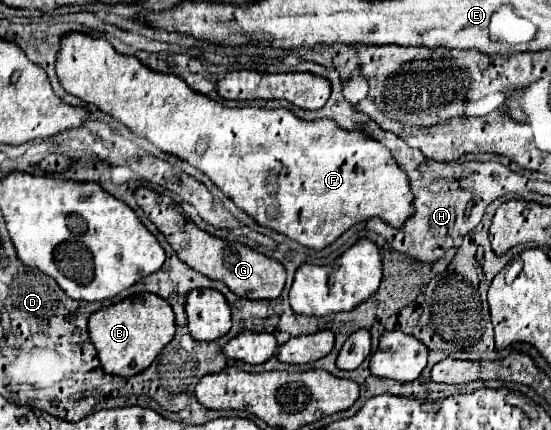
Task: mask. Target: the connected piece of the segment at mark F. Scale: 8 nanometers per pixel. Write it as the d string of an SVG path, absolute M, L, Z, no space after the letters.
M80 32L64 34L60 38L56 74L68 94L84 100L86 104L94 104L116 122L128 126L134 134L150 140L162 152L192 164L258 224L268 226L308 248L322 250L352 224L372 216L400 228L402 222L414 214L406 174L396 166L388 148L370 140L360 130L344 130L328 118L314 122L302 120L286 108L266 110L222 106L220 102L190 90L190 86L186 86L178 76L154 72L138 58L118 54L106 40L96 40Z

